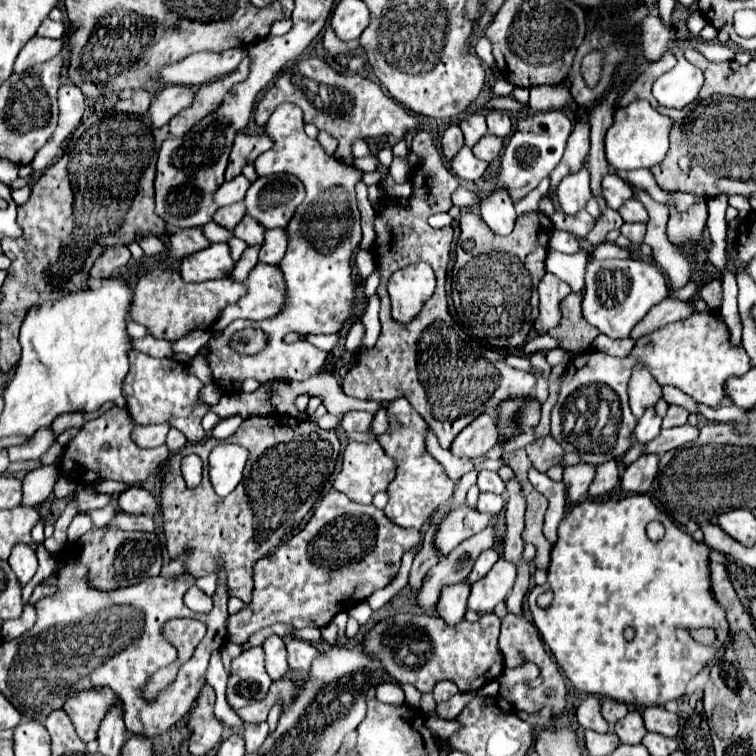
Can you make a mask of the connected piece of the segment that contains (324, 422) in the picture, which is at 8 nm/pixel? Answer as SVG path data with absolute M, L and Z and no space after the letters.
M301 413L299 415L299 418L297 419L303 419L303 420L307 420L309 422L315 423L322 429L326 429L326 430L336 429L338 432L342 432L340 431L340 427L339 427L340 420L337 417L331 415L330 413L328 413L328 415L323 415L318 419L311 417L306 413Z

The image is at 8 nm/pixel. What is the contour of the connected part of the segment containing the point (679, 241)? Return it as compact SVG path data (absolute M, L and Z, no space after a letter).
M705 203L693 205L685 213L671 211L671 219L667 223L667 237L673 245L685 245L685 243L699 243L703 239L707 221L707 207Z

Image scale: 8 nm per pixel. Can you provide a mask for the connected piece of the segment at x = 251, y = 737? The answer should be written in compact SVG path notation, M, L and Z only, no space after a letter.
M263 721L263 723L255 723L255 725L247 725L245 731L243 731L243 739L245 739L247 753L259 749L259 745L265 741L267 733L269 733L269 725L267 725L267 721Z

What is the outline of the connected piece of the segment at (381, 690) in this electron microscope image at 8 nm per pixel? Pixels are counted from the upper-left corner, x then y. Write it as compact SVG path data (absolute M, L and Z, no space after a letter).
M383 681L377 685L377 699L383 703L393 703L393 705L401 705L403 703L403 689L393 683L393 681Z

